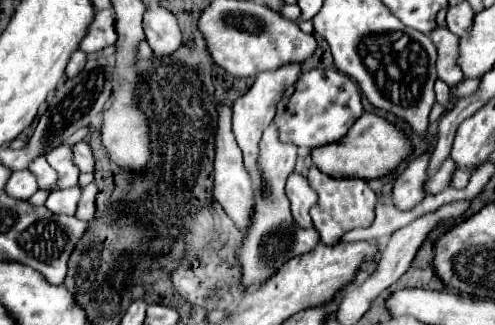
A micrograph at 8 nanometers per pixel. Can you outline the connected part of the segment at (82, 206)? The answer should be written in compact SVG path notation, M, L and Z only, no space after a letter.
M94 183L82 187L82 195L80 195L78 209L76 209L76 217L78 217L80 221L90 221L90 219L94 217L94 211L96 211L96 205L94 205L96 193L98 193L98 189L96 189Z

